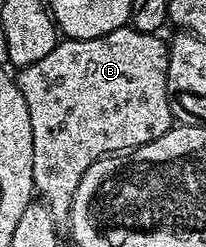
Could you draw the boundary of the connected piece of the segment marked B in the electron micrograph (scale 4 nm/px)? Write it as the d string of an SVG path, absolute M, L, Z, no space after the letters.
M129 25L120 27L116 32L108 32L108 36L100 36L96 40L62 40L44 60L36 60L36 64L28 64L17 71L16 81L24 96L24 104L28 104L28 116L32 116L32 180L37 197L50 209L50 214L56 220L69 219L72 208L72 196L76 196L76 184L80 184L80 176L96 164L105 154L120 154L123 150L131 150L140 144L148 144L175 125L176 118L170 111L172 95L168 88L168 56L170 47L165 41L161 42L158 34L142 34Z

